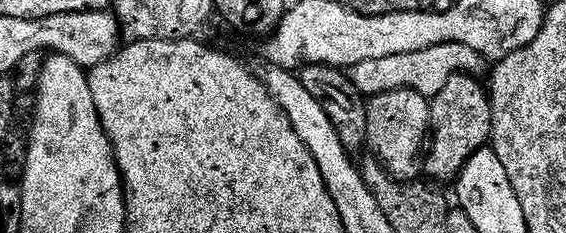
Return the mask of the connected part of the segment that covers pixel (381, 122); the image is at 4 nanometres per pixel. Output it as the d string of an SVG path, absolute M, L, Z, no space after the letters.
M400 89L373 96L366 105L366 142L373 158L403 181L414 181L423 174L424 152L430 134L430 99L427 96Z

